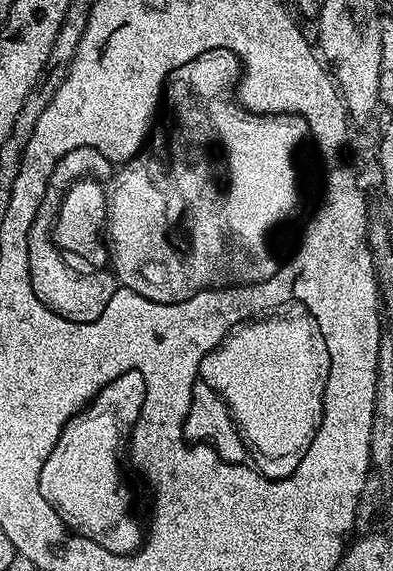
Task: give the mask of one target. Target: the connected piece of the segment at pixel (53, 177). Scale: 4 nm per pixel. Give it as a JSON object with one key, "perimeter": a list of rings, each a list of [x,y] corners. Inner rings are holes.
{"perimeter":[[[80,145],[71,146],[70,149],[60,154],[56,159],[53,170],[48,170],[48,178],[44,178],[44,194],[40,194],[40,203],[32,214],[32,222],[28,222],[28,233],[22,239],[22,260],[24,261],[24,290],[30,292],[30,300],[36,301],[39,310],[46,310],[46,316],[60,316],[67,322],[73,321],[72,310],[77,310],[78,320],[82,324],[93,322],[97,318],[98,306],[95,306],[87,294],[91,292],[92,286],[84,282],[84,278],[76,270],[64,270],[65,259],[61,251],[50,247],[50,231],[56,225],[56,213],[60,210],[62,200],[68,197],[68,189],[73,184],[84,178],[84,172],[92,173],[94,148],[82,148]],[[48,270],[61,282],[48,282]]]}

